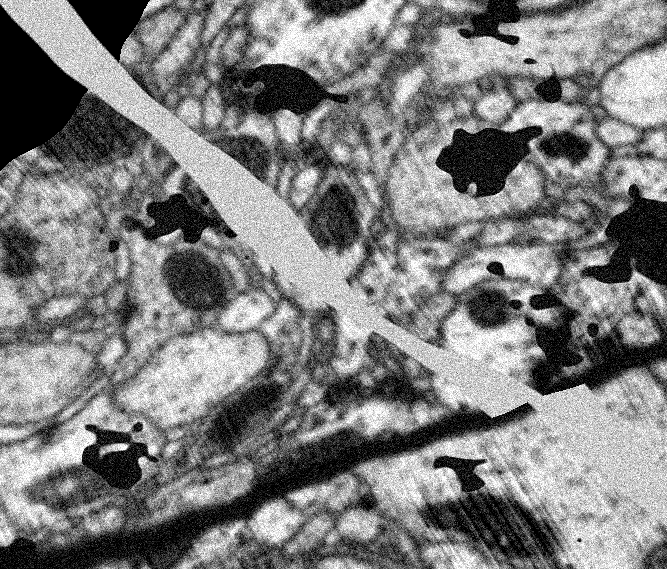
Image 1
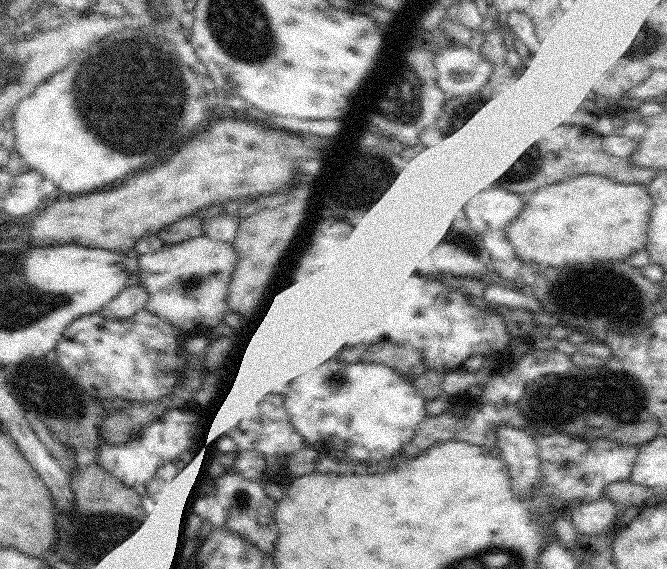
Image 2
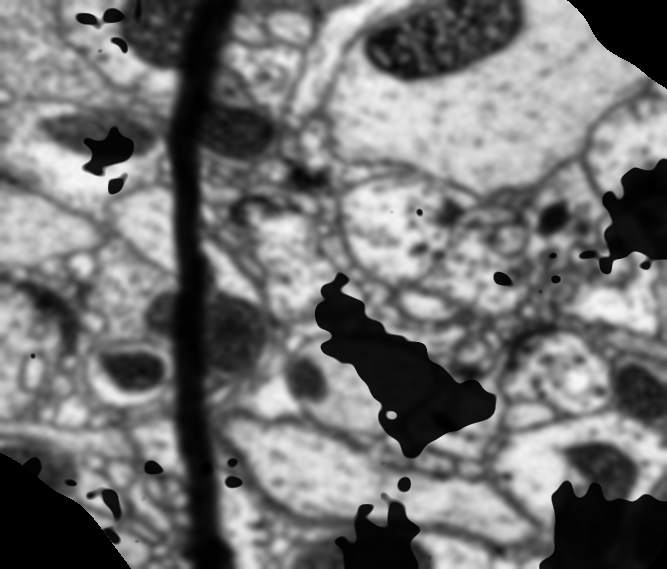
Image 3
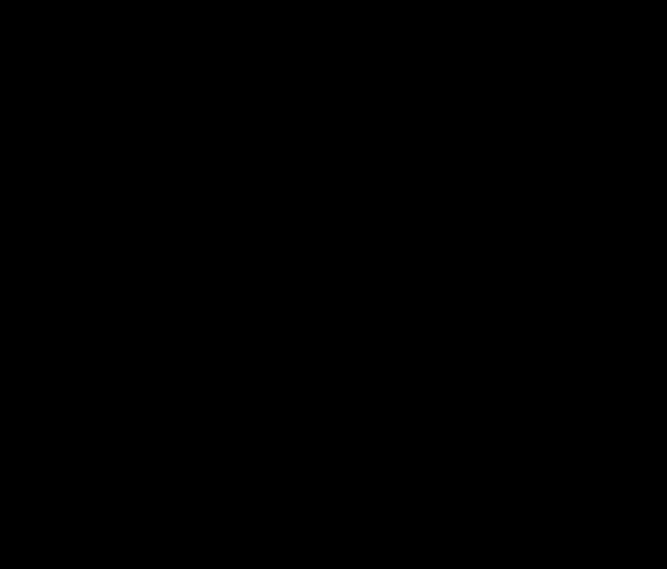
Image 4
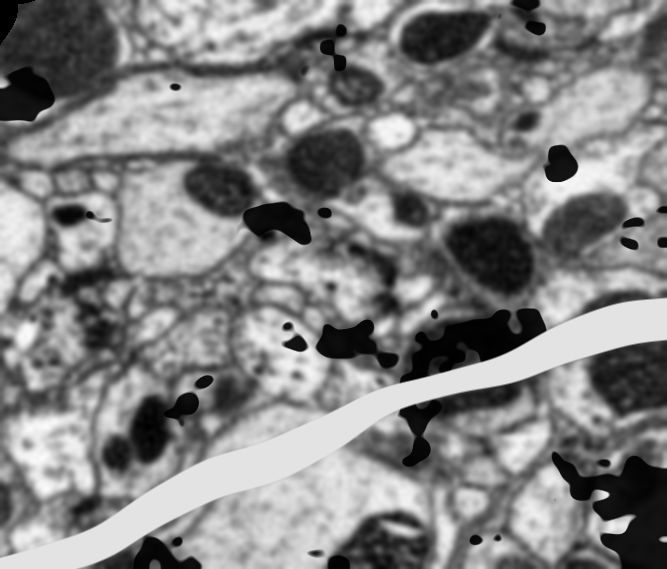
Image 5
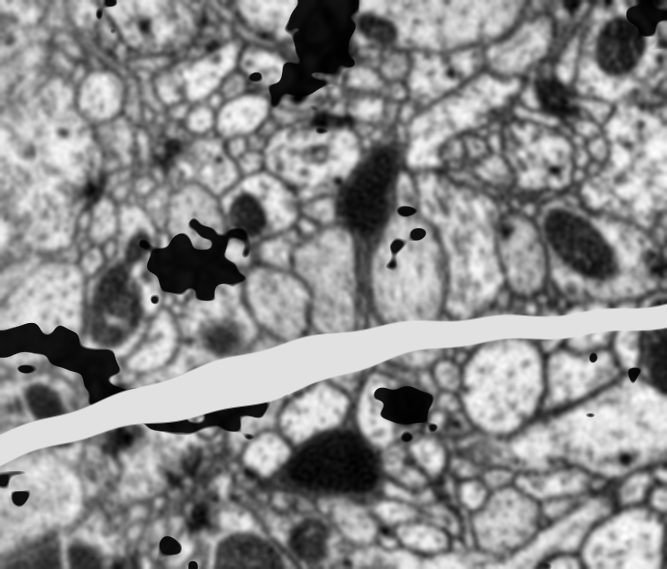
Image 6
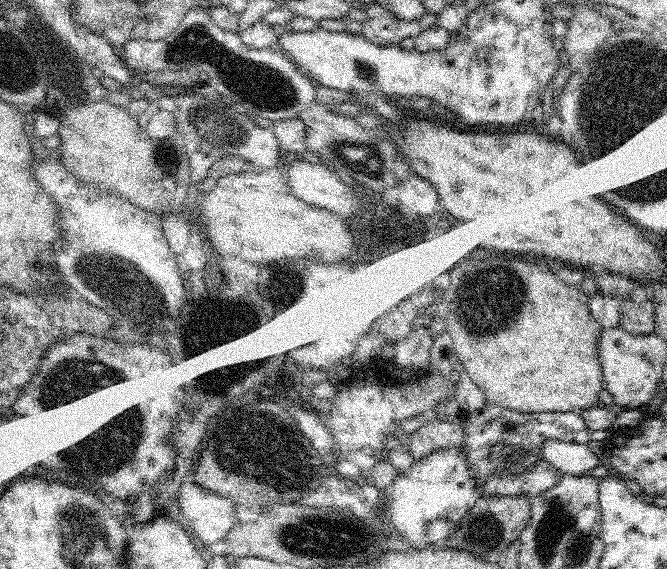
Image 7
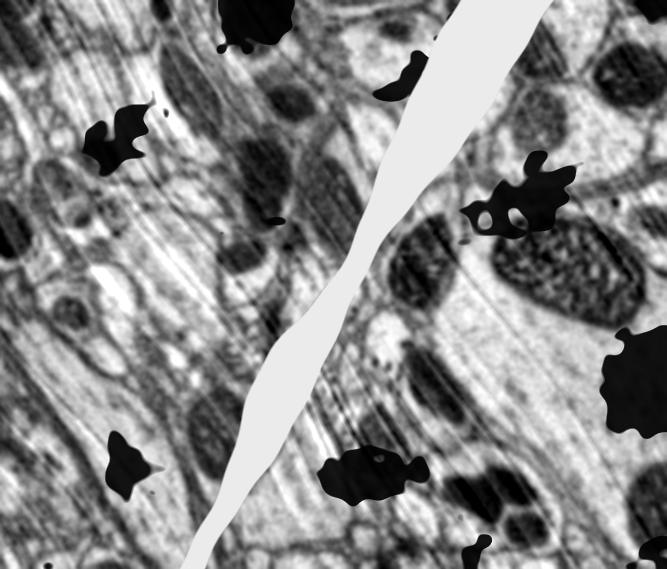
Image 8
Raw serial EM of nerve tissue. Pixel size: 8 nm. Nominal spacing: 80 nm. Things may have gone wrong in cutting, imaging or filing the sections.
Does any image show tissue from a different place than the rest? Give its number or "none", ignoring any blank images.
6

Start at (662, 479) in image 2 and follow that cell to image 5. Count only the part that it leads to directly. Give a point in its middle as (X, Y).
(517, 449)

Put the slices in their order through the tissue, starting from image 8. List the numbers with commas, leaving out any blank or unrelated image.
8, 7, 5, 3, 2, 1

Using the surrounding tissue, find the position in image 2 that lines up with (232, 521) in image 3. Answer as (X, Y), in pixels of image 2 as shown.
(262, 81)

